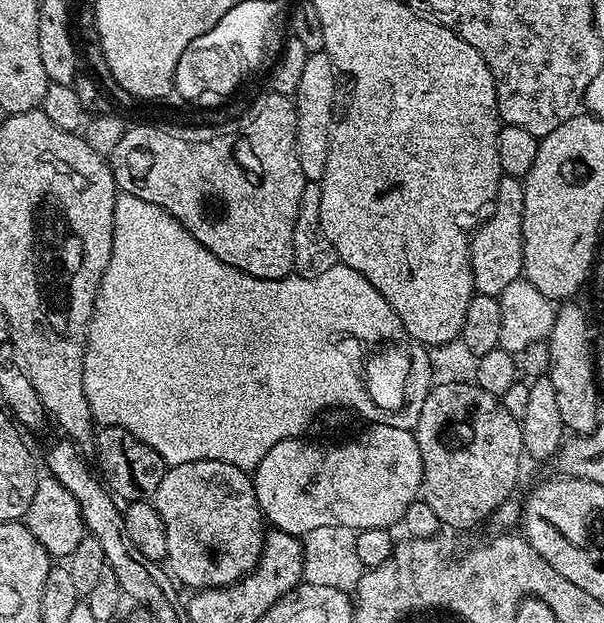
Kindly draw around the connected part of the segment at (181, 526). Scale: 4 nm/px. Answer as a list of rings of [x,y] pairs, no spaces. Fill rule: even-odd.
[[[197,460],[189,464],[177,464],[170,467],[161,484],[157,484],[153,505],[165,524],[166,561],[171,562],[172,572],[185,585],[192,586],[192,591],[232,586],[259,565],[259,557],[263,555],[265,519],[257,504],[255,484],[248,471],[233,464],[225,464],[221,460]]]

